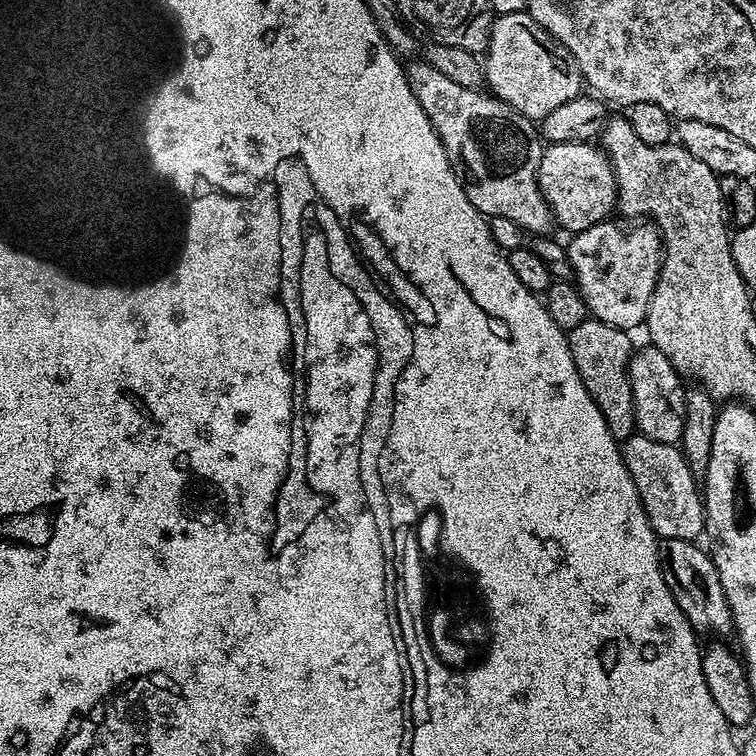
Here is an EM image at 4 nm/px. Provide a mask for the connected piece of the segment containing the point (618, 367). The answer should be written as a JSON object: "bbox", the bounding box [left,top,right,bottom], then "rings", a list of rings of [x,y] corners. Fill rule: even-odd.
{"bbox":[567,318,637,442],"rings":[[[589,318],[578,322],[578,326],[567,329],[570,354],[574,358],[574,366],[598,410],[602,410],[602,418],[606,418],[606,426],[612,431],[617,442],[623,442],[637,431],[636,407],[634,394],[628,377],[628,364],[632,361],[634,345],[627,331],[615,328],[606,322]]]}

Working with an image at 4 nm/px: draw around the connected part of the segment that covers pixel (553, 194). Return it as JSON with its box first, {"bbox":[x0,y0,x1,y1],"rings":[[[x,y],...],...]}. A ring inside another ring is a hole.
{"bbox":[538,142,616,234],"rings":[[[592,142],[548,144],[538,166],[538,186],[552,211],[552,219],[575,234],[590,230],[613,215],[616,208],[616,175],[603,147]]]}

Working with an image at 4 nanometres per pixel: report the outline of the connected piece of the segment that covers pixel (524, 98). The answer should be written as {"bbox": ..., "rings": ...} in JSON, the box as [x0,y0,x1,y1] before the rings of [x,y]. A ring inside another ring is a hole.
{"bbox":[482,12,582,122],"rings":[[[529,12],[496,16],[491,30],[482,56],[482,67],[487,87],[496,99],[506,102],[533,122],[540,122],[557,106],[581,95],[582,77],[578,62],[574,62],[574,54],[570,54],[570,50],[566,50],[566,46],[555,40],[546,29],[538,26]]]}

